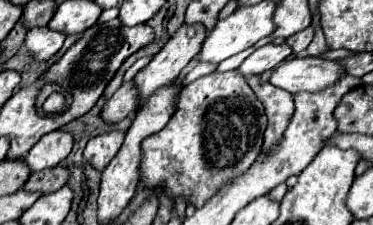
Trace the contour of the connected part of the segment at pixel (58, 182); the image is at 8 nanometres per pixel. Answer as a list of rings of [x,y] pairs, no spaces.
[[[58,164],[56,168],[48,168],[48,170],[42,170],[42,172],[34,172],[28,178],[28,182],[24,184],[24,190],[50,194],[54,190],[60,190],[66,182],[68,182],[68,168],[64,164]]]

